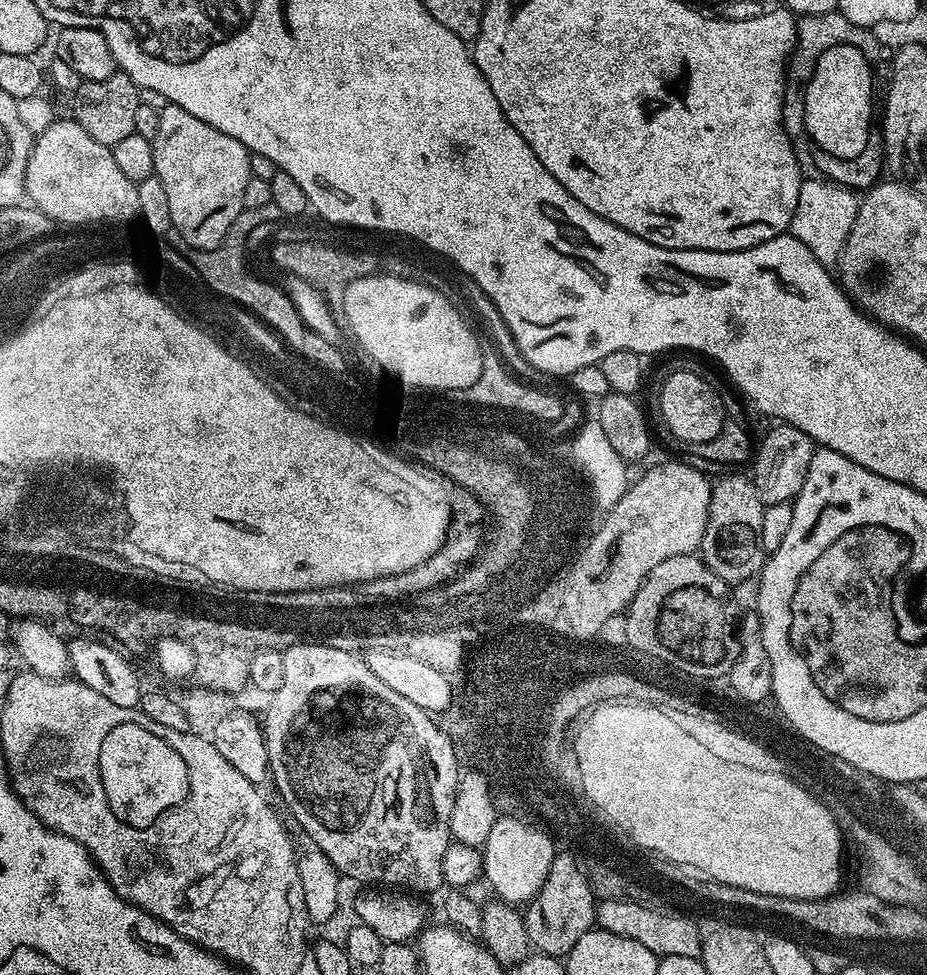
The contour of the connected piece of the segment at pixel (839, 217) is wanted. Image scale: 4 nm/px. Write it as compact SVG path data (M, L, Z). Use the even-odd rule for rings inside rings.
M827 178L820 180L805 179L798 190L798 206L794 210L790 235L798 238L810 254L829 270L835 269L840 262L840 255L848 241L850 230L858 218L860 200L857 193L842 184L834 184Z

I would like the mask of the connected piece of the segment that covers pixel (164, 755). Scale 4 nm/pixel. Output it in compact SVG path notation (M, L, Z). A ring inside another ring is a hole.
M128 718L112 724L98 746L96 764L98 772L104 774L106 788L110 788L114 810L130 824L164 816L162 810L170 808L176 800L182 802L192 792L190 762L160 736L156 722L146 722L146 718Z

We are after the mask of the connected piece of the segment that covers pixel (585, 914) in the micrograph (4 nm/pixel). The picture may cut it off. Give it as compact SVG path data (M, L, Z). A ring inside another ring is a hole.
M557 854L550 866L550 874L546 874L546 882L542 882L540 893L528 901L522 912L529 945L545 956L567 956L570 950L574 950L574 942L596 924L597 903L585 869L579 863L576 865L574 857Z

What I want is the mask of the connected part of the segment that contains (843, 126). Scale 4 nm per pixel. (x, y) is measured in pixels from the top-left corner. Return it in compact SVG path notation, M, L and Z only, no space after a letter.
M834 46L818 58L812 81L806 89L806 126L808 135L815 147L820 148L829 157L837 160L859 160L867 153L868 138L872 135L874 121L872 121L872 72L873 65L854 46Z

